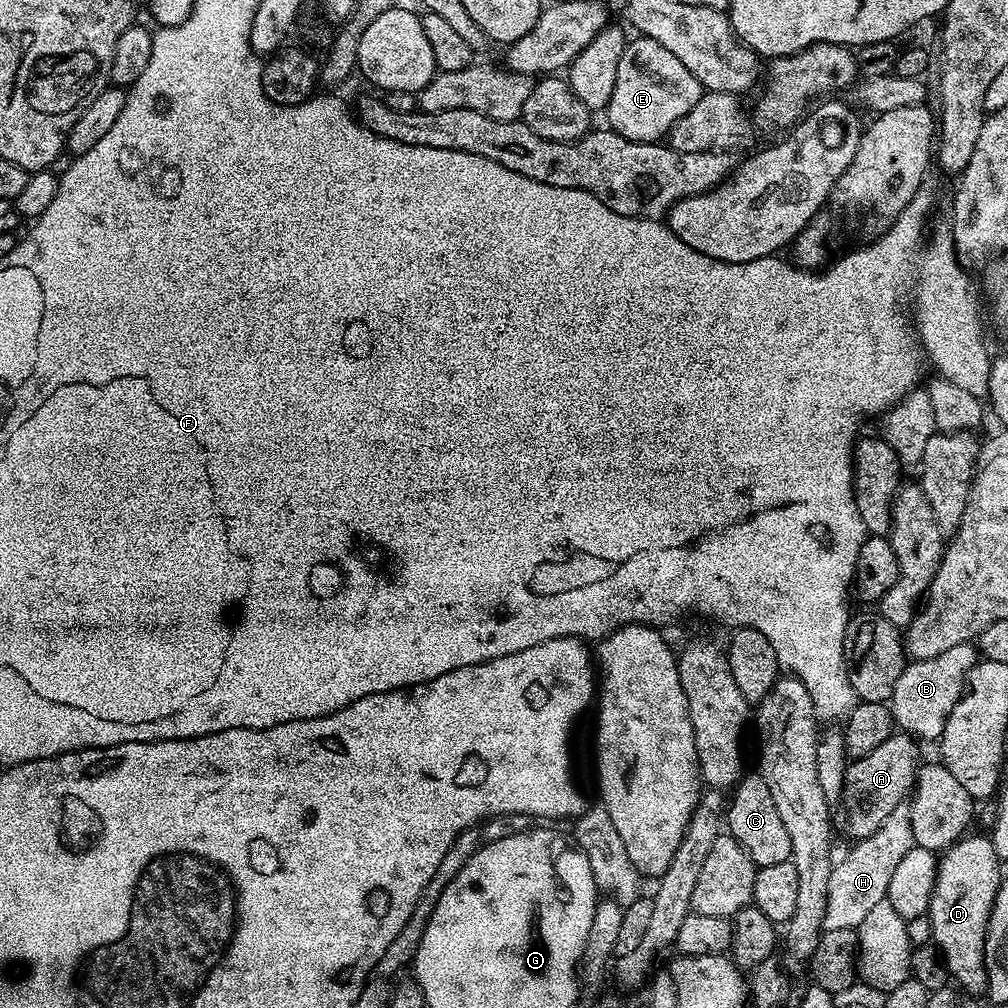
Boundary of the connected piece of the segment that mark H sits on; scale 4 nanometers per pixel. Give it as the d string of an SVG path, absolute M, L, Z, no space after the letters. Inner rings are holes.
M909 803L896 806L874 834L857 841L853 847L855 848L832 868L824 919L826 930L858 929L868 913L887 899L895 867L902 862L903 855L915 847L913 831L910 829Z

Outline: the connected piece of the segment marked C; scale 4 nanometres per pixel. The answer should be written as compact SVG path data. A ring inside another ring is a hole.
M758 774L745 775L744 779L736 785L731 796L726 804L727 835L733 836L747 850L757 869L778 866L778 862L791 860L790 834L786 834L786 826L782 823L782 818L778 818L774 798L770 798L770 790L763 778Z

